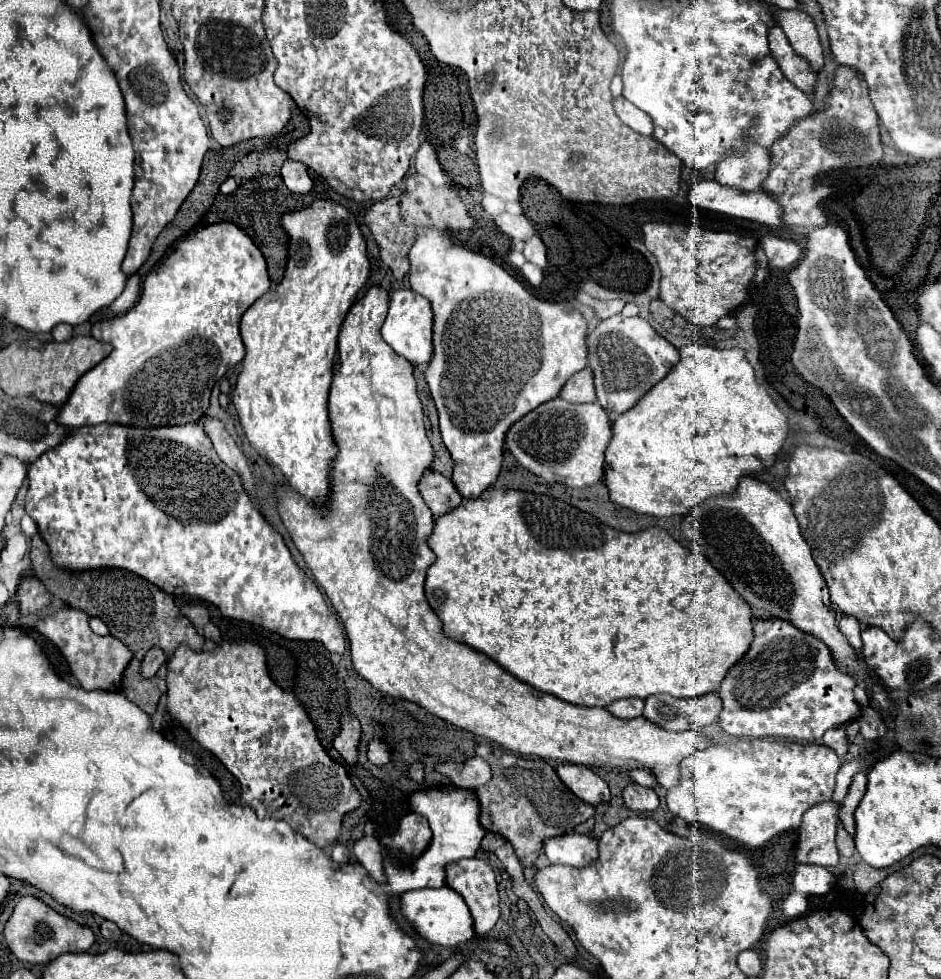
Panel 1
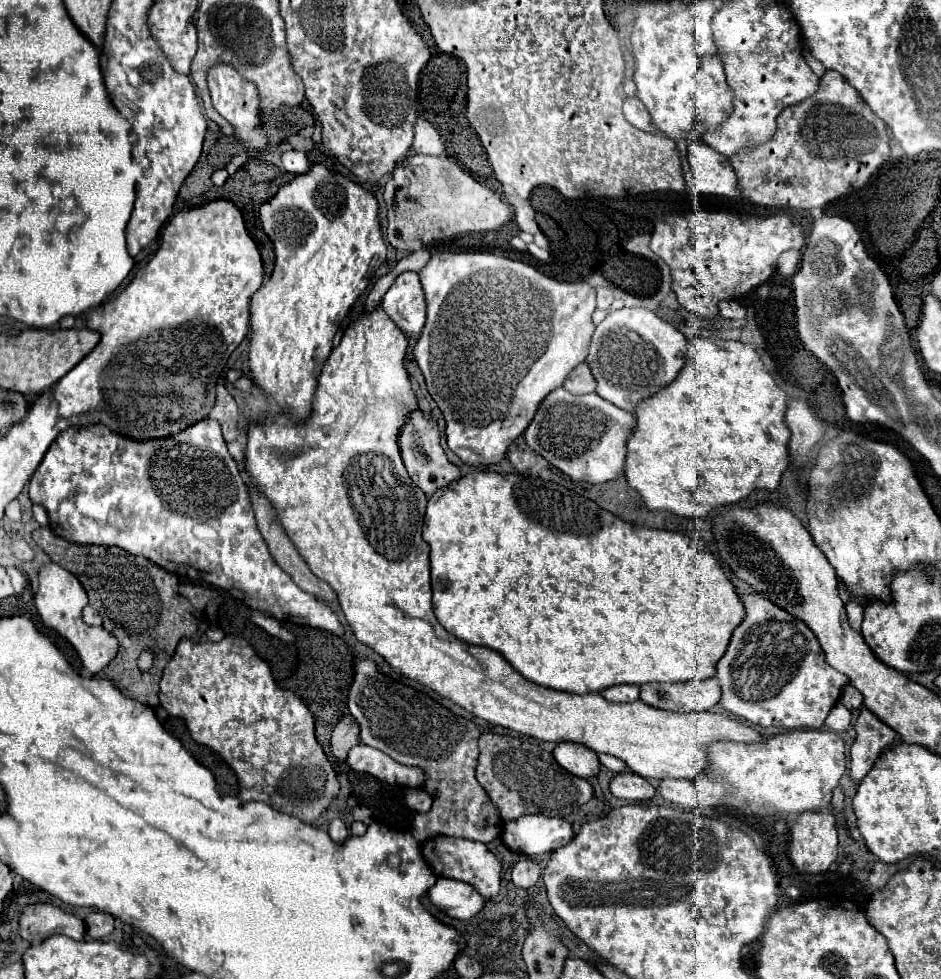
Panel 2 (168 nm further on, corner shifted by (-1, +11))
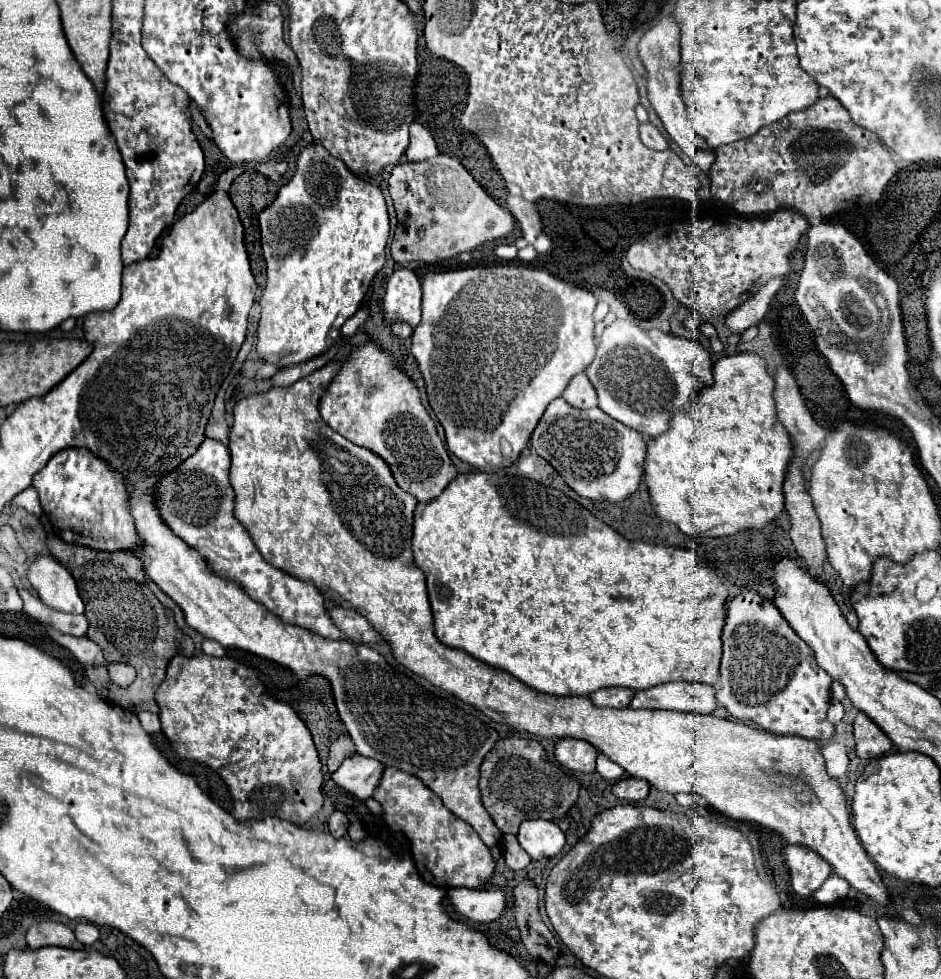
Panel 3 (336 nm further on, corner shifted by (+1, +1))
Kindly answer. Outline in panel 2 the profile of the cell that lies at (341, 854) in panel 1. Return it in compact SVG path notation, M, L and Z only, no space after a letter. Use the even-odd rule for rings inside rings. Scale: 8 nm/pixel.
M333 818L331 820L331 824L329 824L329 836L339 844L339 842L343 842L347 836L349 836L349 830L347 830L347 826L345 826L345 822L341 820L341 818Z

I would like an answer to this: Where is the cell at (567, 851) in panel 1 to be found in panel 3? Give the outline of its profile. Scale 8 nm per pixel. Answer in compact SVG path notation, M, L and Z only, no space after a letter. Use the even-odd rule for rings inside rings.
M525 820L519 826L517 840L531 860L557 856L565 846L563 830L551 820Z

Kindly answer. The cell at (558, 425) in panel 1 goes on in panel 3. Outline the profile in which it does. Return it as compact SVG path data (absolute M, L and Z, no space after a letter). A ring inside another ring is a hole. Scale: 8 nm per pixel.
M563 398L553 400L531 436L531 446L583 498L609 502L625 500L639 488L643 476L643 436L613 420L597 406L579 410L569 406Z

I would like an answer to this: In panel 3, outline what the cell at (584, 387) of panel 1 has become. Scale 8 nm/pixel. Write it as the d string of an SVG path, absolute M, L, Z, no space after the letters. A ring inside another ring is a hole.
M577 374L569 386L563 392L565 402L569 402L575 408L593 408L597 406L597 394L593 384L589 382L589 378L585 374Z

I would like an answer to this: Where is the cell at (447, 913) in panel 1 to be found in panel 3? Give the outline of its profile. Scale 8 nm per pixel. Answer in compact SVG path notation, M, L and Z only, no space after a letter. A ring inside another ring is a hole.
M451 888L447 898L455 912L475 924L487 924L497 920L505 910L505 894L501 890L469 890Z

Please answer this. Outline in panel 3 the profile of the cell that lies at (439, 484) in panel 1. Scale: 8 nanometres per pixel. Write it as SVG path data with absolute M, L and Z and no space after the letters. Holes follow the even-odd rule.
M375 342L359 346L345 360L341 372L335 376L325 396L321 398L321 416L333 430L343 434L347 440L365 446L375 454L381 454L381 458L391 466L397 484L405 492L413 494L419 502L435 500L447 488L447 484L457 476L457 470L451 464L449 454L437 434L435 422L431 420L431 416L421 404L417 386L399 370L391 354L385 354Z

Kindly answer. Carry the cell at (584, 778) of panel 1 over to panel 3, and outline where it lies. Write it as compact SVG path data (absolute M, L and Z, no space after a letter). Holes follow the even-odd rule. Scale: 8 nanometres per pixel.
M563 738L555 744L555 758L569 770L575 772L595 772L597 750L583 740Z

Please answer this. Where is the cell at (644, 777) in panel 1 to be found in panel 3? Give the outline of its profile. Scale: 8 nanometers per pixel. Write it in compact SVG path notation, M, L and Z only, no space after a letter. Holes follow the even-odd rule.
M603 754L597 756L597 772L607 780L619 780L625 774L625 770L619 764L615 764L613 760L609 760Z

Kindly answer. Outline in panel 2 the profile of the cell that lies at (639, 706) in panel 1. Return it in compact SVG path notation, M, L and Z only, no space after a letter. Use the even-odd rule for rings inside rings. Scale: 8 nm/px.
M619 684L609 686L601 692L609 702L635 702L639 700L639 686L637 684Z

